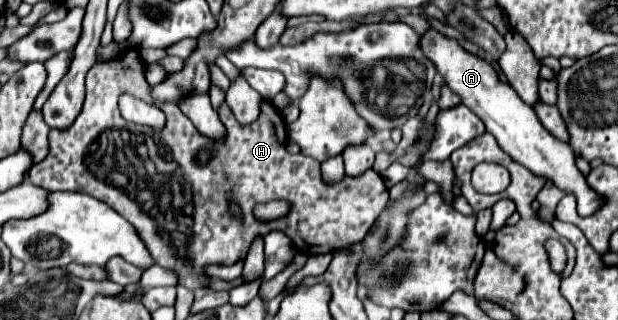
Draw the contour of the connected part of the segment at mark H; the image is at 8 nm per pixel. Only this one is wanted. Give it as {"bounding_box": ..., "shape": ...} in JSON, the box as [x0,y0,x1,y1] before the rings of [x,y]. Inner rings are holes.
{"bounding_box":[29,52,389,294],"shape":[[[121,52],[113,62],[97,62],[87,72],[87,96],[81,114],[71,128],[59,132],[49,132],[49,154],[45,160],[33,164],[29,170],[29,180],[45,190],[71,190],[89,194],[133,224],[141,240],[145,242],[153,262],[177,274],[177,286],[185,286],[195,294],[205,294],[211,286],[211,278],[203,270],[211,264],[233,264],[243,258],[255,236],[265,236],[271,230],[285,232],[299,252],[329,254],[333,250],[357,244],[365,238],[367,230],[373,226],[377,214],[387,206],[389,192],[383,178],[375,170],[365,170],[361,176],[345,176],[337,184],[325,184],[321,178],[321,164],[303,154],[289,154],[285,150],[287,132],[283,116],[269,102],[263,102],[261,116],[249,124],[241,126],[227,104],[219,108],[221,122],[227,128],[223,142],[209,140],[193,128],[191,120],[171,102],[155,102],[149,96],[149,86],[145,84],[145,68],[139,52]],[[121,94],[131,94],[145,102],[153,102],[167,116],[167,126],[159,132],[147,126],[129,124],[121,118],[117,110],[117,100]],[[271,200],[287,200],[289,214],[275,220],[257,220],[253,210],[257,204]],[[229,202],[237,202],[243,210],[239,218],[231,218],[227,212]]]}

